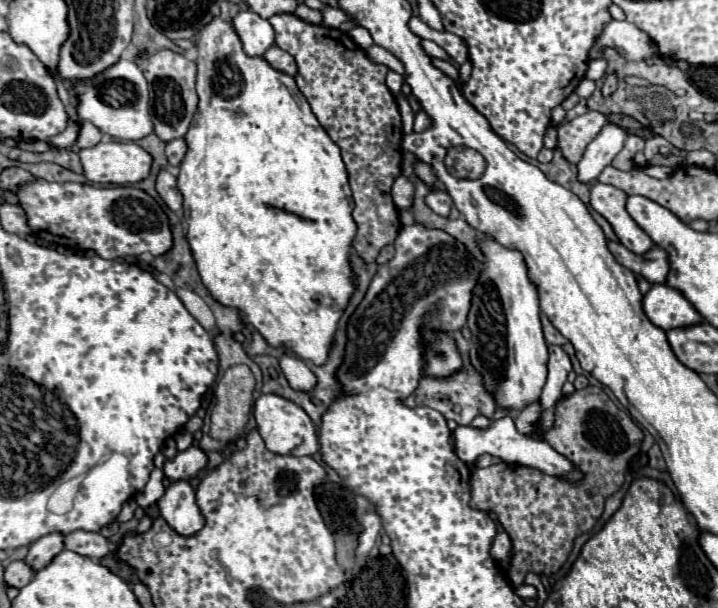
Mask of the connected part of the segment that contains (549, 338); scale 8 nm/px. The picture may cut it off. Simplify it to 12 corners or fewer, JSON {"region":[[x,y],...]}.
{"region":[[541,315],[545,341],[549,345],[565,345],[567,339]]}

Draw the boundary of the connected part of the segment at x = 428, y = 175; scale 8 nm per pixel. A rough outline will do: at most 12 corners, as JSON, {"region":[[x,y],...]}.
{"region":[[421,163],[415,165],[419,175],[427,185],[433,185],[437,177],[431,167]]}

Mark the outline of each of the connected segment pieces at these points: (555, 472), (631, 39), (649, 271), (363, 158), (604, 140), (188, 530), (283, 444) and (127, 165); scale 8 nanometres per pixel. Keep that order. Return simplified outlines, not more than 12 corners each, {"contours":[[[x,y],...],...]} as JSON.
{"contours":[[[503,417],[485,431],[455,429],[457,457],[491,453],[571,483],[583,473],[549,443]],[[611,19],[589,53],[607,47],[641,61],[657,55],[647,33],[629,21]],[[609,241],[609,251],[623,267],[651,285],[665,283],[667,253],[651,247],[635,255]],[[273,15],[297,87],[341,149],[353,247],[399,233],[401,115],[353,39]],[[607,123],[577,163],[581,183],[599,173],[621,153],[627,133]],[[189,481],[171,483],[159,499],[169,527],[191,537],[205,527]],[[261,395],[255,421],[269,451],[319,453],[317,427],[299,405]],[[137,143],[79,151],[91,183],[129,185],[149,177],[153,157]]]}

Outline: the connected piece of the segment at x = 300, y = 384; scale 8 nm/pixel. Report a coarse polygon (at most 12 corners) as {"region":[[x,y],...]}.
{"region":[[293,355],[279,359],[289,387],[313,391],[315,373]]}

